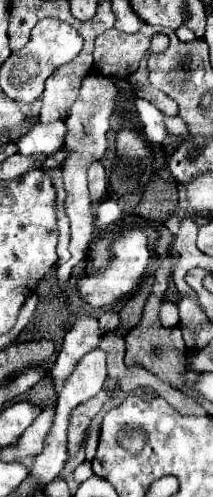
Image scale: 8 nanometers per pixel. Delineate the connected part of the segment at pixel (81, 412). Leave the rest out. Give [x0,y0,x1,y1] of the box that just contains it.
[67,388,109,458]

